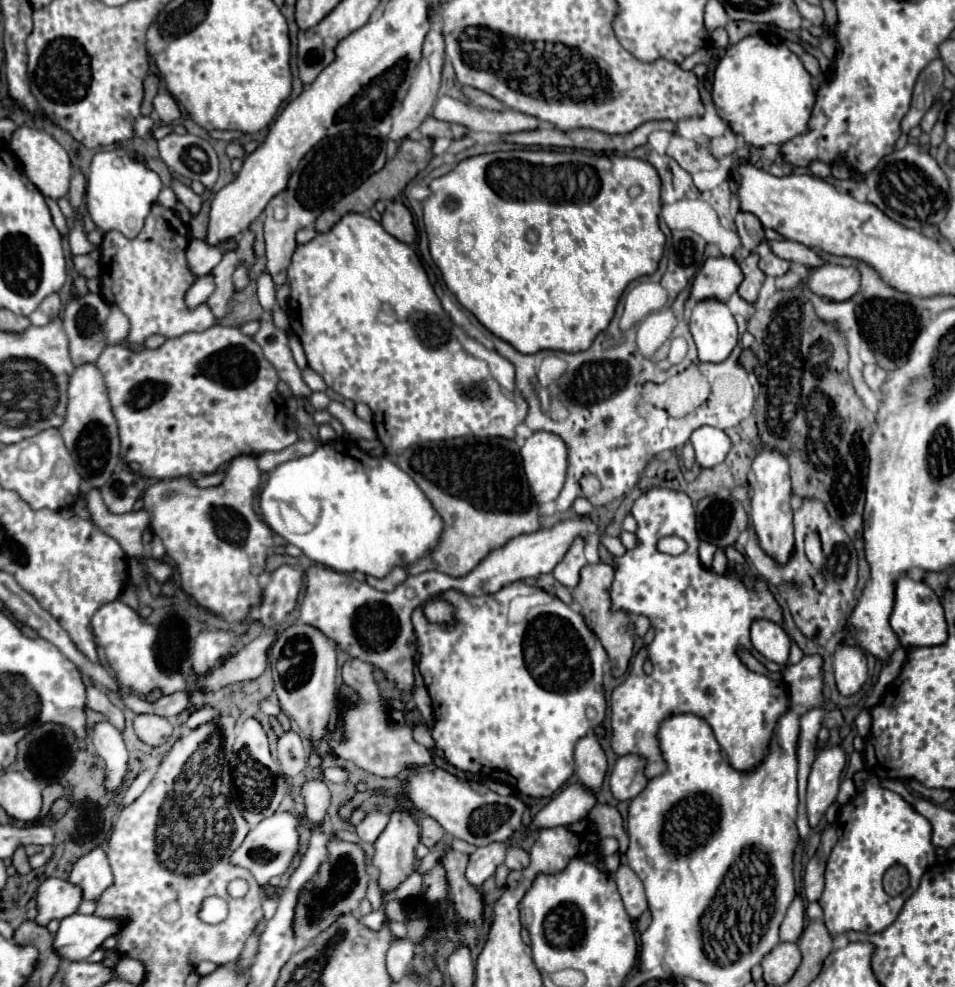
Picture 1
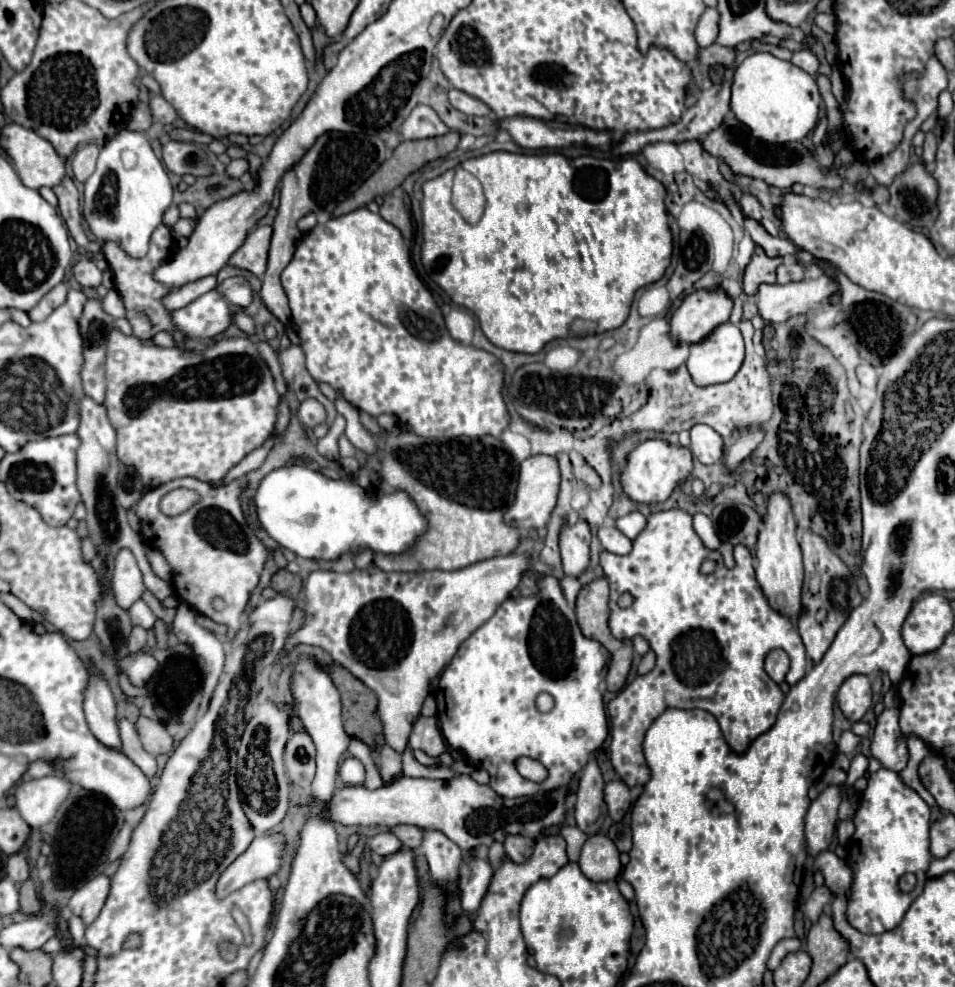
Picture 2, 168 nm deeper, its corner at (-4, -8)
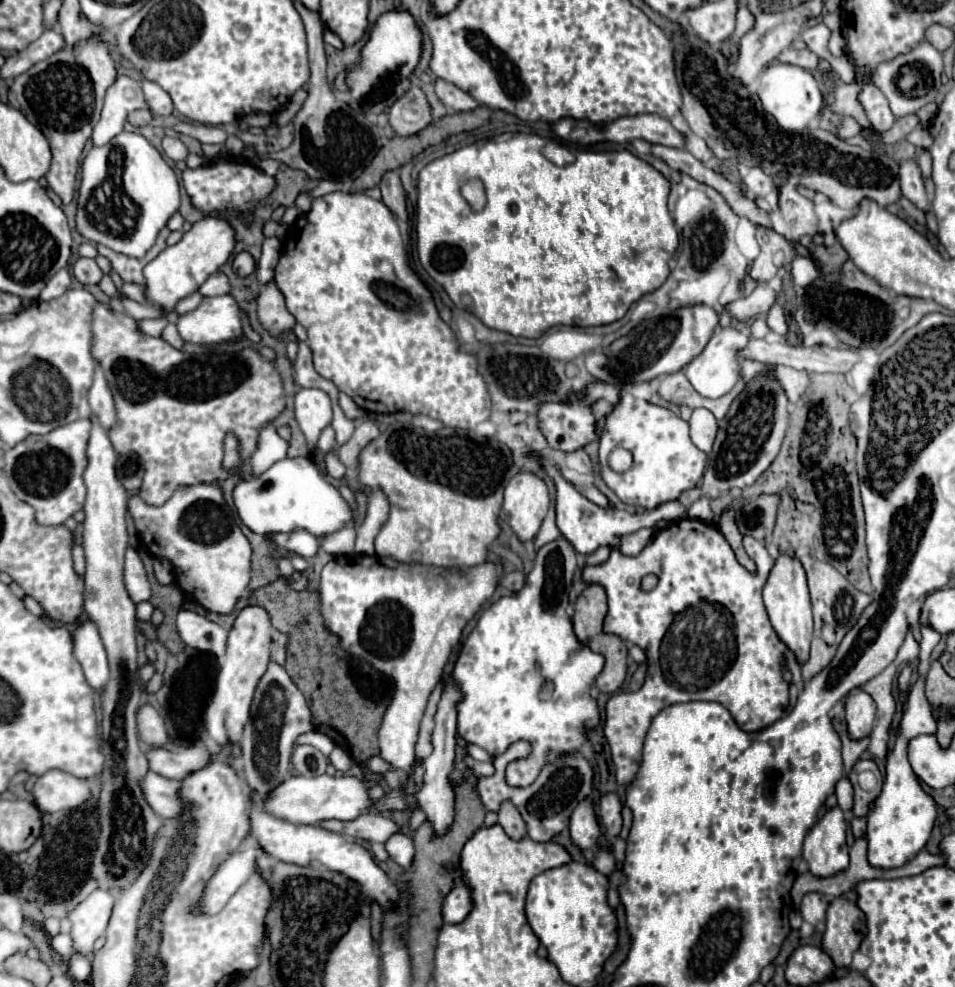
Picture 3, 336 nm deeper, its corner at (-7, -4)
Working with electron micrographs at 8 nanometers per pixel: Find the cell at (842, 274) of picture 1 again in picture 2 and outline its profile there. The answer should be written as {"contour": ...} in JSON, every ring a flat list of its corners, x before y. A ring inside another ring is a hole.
{"contour":[[822,274,816,280,802,280,786,286,762,284,756,294,756,306,758,314,766,322,776,324,776,322,786,322,790,316,806,312,816,302,828,298,838,290,840,286,832,282,826,274]]}

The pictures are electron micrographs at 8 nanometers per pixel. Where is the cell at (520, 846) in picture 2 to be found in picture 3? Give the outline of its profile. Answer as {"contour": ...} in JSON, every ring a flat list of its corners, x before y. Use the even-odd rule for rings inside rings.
{"contour":[[503,802,501,810,499,810,499,826,513,840,521,840,527,836,525,822,523,822,521,814,515,810,515,806,511,806,511,802]]}

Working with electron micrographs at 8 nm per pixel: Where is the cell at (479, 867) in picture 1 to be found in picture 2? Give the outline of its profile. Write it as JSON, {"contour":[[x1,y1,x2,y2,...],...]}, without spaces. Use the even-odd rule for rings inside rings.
{"contour":[[474,858,460,870,460,882,458,882,458,898,462,912,476,912,488,886,492,880,494,868,488,860]]}

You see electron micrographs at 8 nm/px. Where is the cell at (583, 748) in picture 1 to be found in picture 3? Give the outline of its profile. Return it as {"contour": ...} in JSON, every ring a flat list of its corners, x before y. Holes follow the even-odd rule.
{"contour":[[583,800,581,804,577,804,577,808,571,814,571,838,579,848,591,848,597,844,597,838,601,834,599,830,599,822,597,822,597,812,595,812,595,804,591,800]]}

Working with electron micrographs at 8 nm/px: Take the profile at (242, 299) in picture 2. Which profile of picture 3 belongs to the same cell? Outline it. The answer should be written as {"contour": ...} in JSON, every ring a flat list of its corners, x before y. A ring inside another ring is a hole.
{"contour":[[215,272,215,274,209,276,207,282,199,288,199,292,201,292,203,296,223,296,223,294,229,294,229,292,231,292,229,278,227,278,223,272]]}

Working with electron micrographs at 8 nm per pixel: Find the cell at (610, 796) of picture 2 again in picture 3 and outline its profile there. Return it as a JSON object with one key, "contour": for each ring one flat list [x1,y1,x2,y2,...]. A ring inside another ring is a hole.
{"contour":[[613,792,601,796,601,802,599,802,599,818,601,822,605,824,607,828,607,834,609,836,617,836,619,830,621,830,621,798]]}

